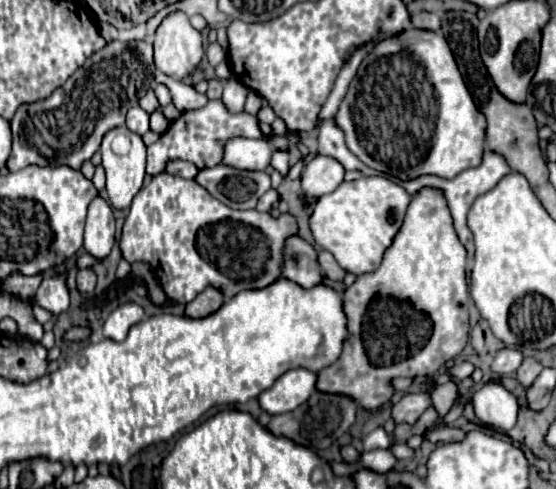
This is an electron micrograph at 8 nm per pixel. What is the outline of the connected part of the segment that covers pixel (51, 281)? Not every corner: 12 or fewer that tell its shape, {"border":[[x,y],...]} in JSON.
{"border":[[68,269],[46,273],[34,303],[54,315],[70,305]]}

